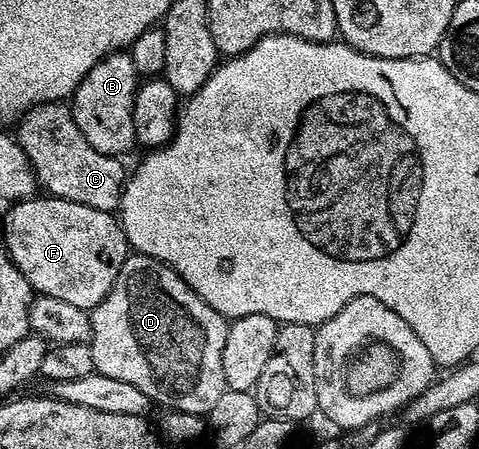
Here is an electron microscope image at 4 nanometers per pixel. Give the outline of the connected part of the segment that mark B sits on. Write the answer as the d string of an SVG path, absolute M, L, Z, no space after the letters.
M129 51L108 53L87 73L83 83L79 83L71 98L73 118L97 151L121 157L129 148L134 148L137 136L133 108L138 84L139 74Z

